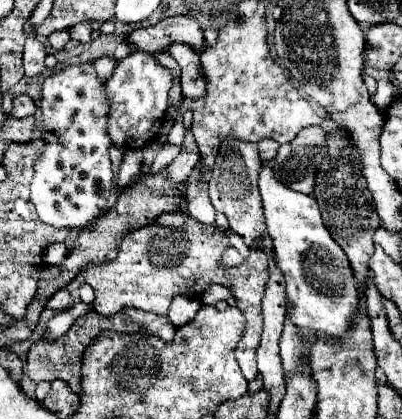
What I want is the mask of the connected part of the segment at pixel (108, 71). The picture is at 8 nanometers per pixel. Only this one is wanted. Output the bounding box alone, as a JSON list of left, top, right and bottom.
[93,58,117,82]

